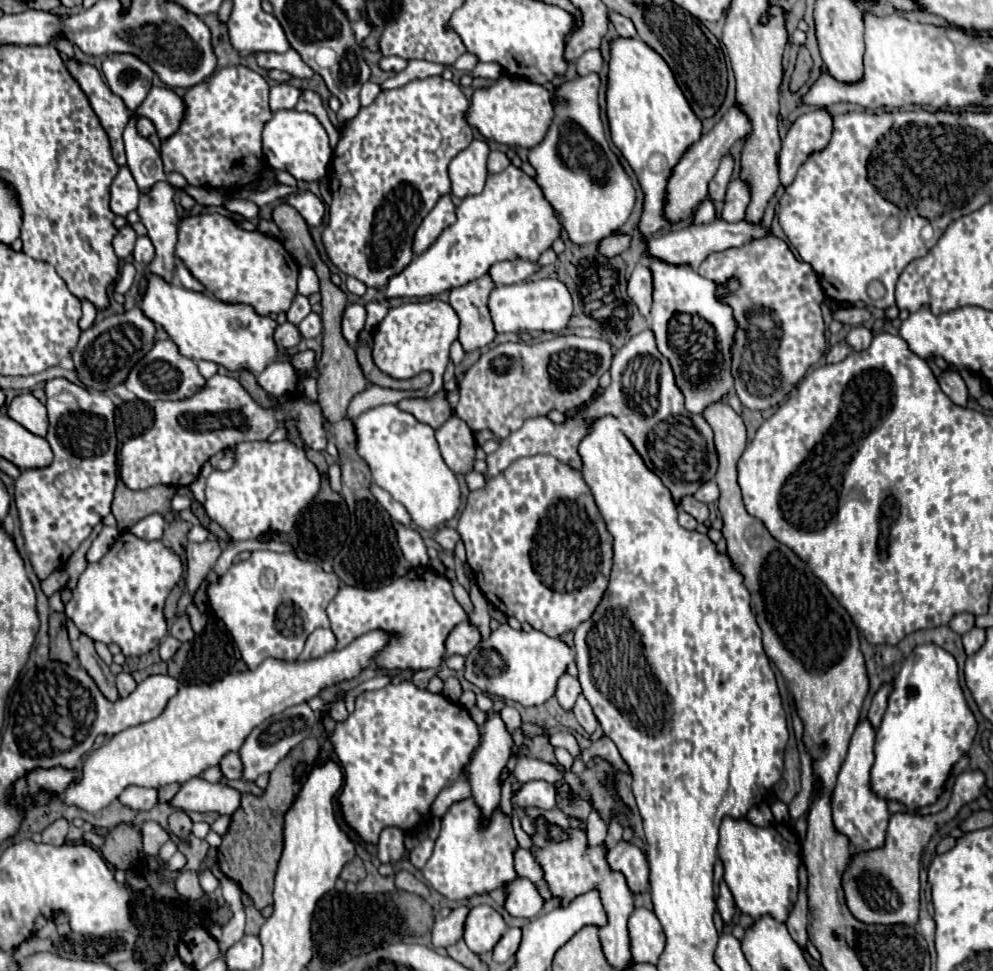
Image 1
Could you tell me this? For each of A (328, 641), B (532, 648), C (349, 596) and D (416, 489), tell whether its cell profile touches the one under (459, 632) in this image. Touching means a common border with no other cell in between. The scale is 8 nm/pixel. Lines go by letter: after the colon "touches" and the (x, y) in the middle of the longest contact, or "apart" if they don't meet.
A: apart
B: touches (474, 648)
C: touches (447, 635)
D: apart

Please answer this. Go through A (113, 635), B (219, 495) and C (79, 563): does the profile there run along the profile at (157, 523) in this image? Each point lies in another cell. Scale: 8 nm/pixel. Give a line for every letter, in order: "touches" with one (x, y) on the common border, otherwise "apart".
A: touches (142, 538)
B: apart
C: apart

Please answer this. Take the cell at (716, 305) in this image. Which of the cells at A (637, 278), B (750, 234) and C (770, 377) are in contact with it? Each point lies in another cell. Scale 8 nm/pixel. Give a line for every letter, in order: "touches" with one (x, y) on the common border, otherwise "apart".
A: touches (652, 286)
B: touches (670, 263)
C: touches (733, 341)

